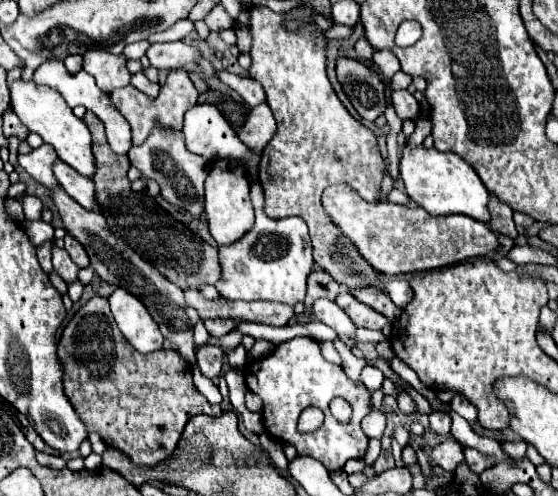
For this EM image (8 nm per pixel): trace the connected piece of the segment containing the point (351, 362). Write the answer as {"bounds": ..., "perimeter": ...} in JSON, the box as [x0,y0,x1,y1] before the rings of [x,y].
{"bounds":[334,338,366,380],"perimeter":[[[340,338],[334,340],[334,346],[336,346],[336,350],[340,352],[340,356],[342,356],[342,360],[344,360],[342,368],[346,370],[346,374],[348,374],[352,380],[360,380],[360,372],[362,372],[362,368],[366,366],[366,360],[356,358],[356,356],[350,352],[350,348],[344,348],[344,342],[342,342]]]}

